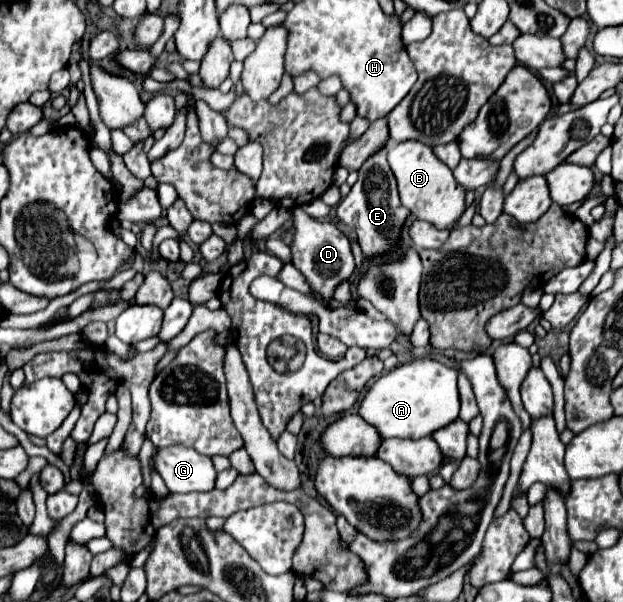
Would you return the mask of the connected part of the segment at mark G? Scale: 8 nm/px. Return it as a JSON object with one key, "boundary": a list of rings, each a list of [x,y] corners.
{"boundary":[[[175,444],[157,448],[151,456],[153,470],[163,478],[169,492],[209,492],[215,484],[215,468],[209,456],[189,446]]]}

